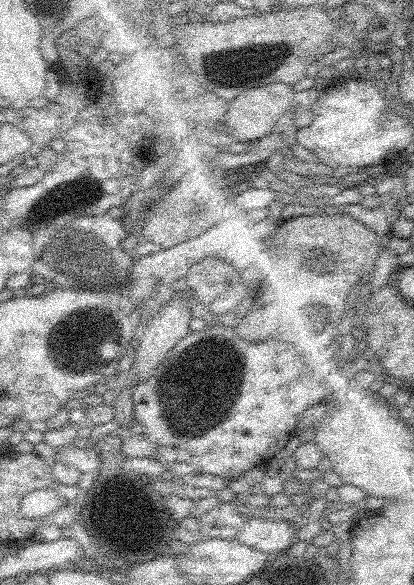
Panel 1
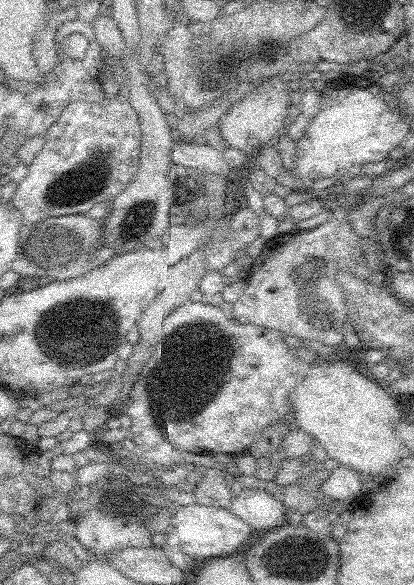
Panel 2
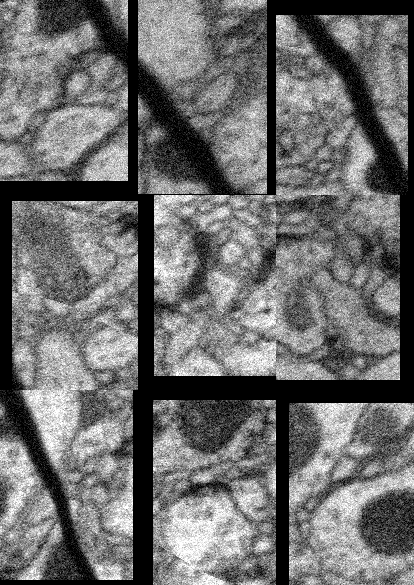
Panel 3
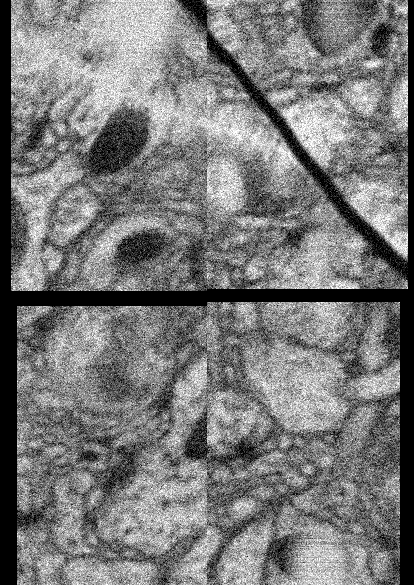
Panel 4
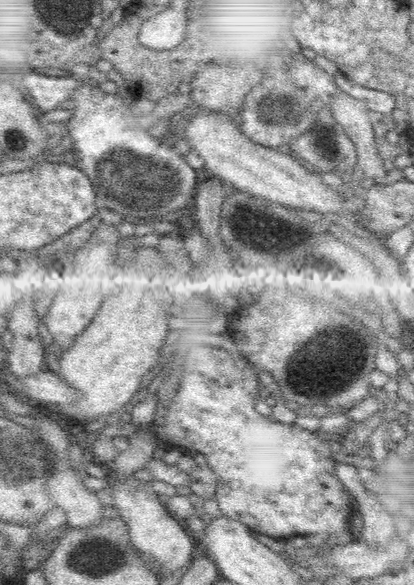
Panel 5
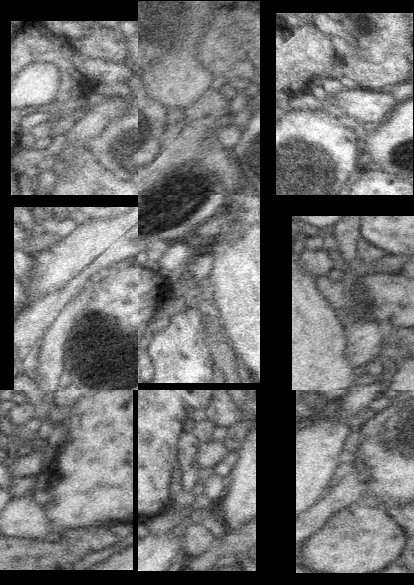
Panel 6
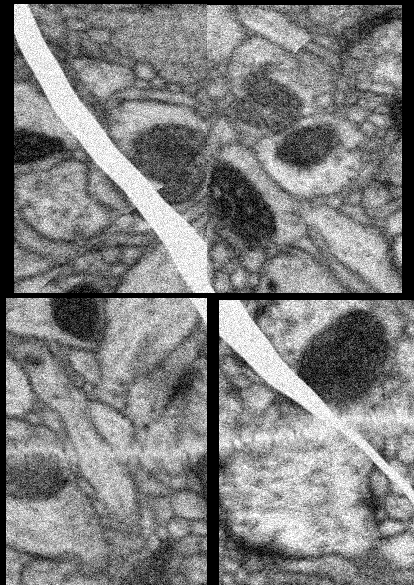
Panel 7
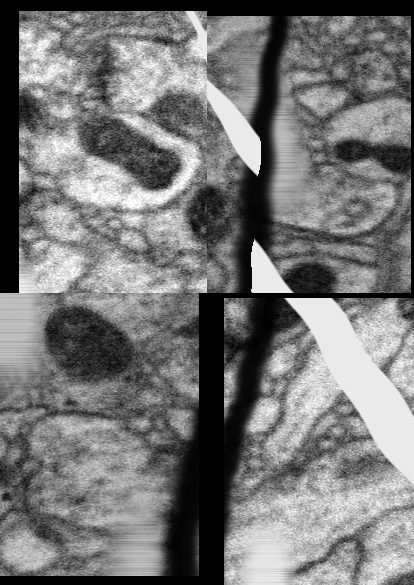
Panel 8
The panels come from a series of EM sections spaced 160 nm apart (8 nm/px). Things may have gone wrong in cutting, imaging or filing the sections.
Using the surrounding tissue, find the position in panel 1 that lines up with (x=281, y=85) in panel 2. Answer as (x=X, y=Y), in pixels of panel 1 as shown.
(x=273, y=91)

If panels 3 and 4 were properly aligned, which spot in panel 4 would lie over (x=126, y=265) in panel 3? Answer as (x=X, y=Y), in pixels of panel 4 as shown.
(x=262, y=62)

